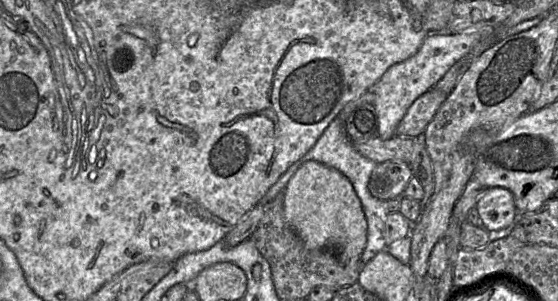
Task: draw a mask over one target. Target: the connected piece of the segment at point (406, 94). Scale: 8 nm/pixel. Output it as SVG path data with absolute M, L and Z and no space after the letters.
M537 16L524 20L511 27L491 25L476 27L474 30L465 30L461 33L435 32L429 33L422 42L418 51L403 62L392 65L372 87L375 95L374 108L378 115L377 135L382 139L395 136L397 126L403 119L412 103L433 88L445 73L462 57L464 57L484 34L495 34L496 41L529 30L542 19Z

